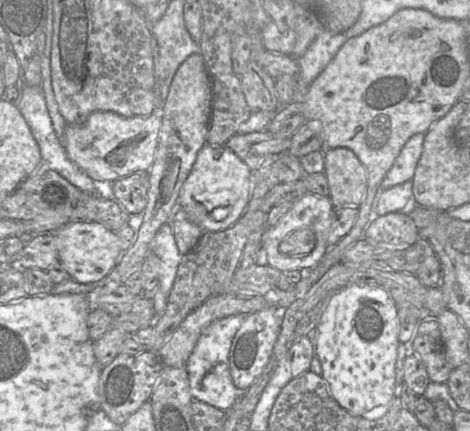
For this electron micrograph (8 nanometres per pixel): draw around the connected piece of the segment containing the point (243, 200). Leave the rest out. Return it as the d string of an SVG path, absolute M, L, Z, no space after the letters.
M206 143L197 154L177 199L177 206L203 231L224 230L238 221L251 198L250 168L225 144Z

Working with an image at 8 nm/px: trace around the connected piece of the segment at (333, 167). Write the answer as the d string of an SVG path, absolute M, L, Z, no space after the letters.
M345 147L323 149L324 173L333 207L358 207L367 189L367 170Z

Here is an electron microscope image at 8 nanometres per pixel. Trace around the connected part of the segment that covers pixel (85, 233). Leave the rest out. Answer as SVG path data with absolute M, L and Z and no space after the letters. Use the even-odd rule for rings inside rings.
M75 220L53 233L59 262L70 277L79 283L90 283L104 279L120 261L123 251L116 231L93 221Z

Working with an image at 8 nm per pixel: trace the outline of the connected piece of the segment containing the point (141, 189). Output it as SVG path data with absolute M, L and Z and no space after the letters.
M139 170L112 183L116 201L129 215L143 213L147 205L149 174Z

